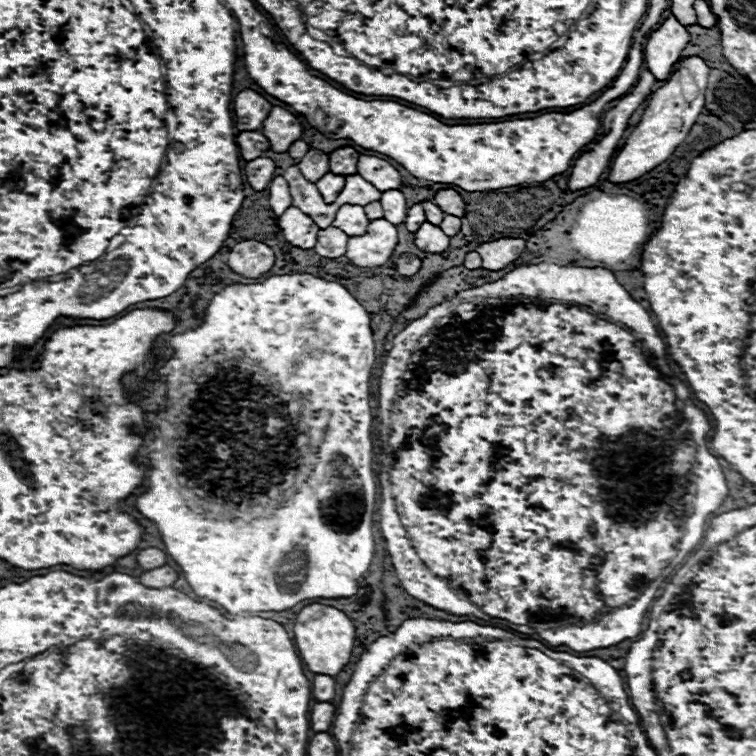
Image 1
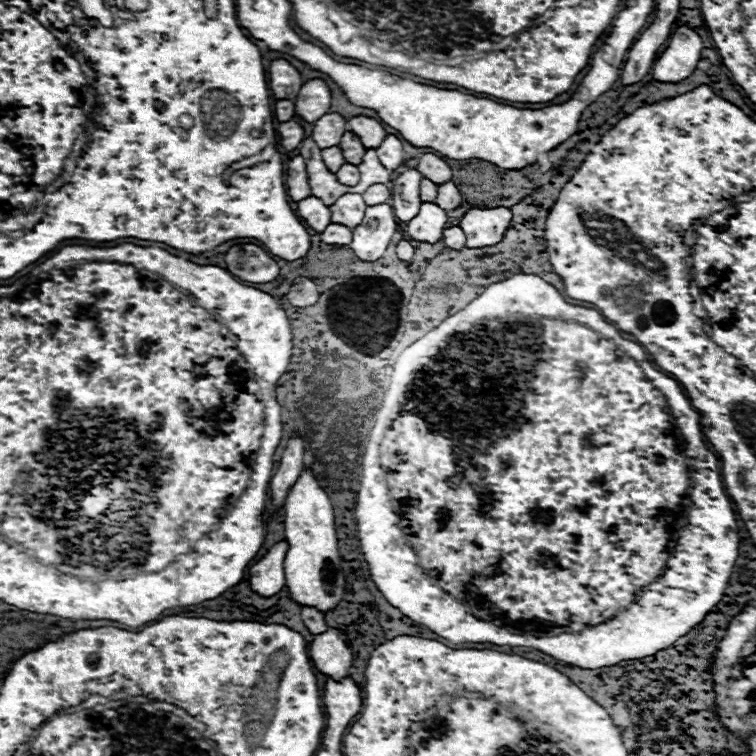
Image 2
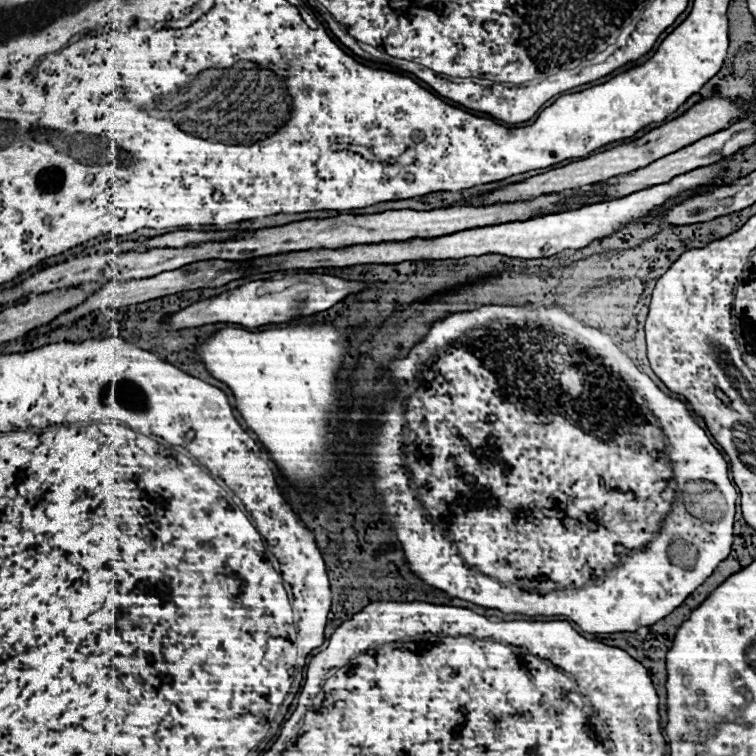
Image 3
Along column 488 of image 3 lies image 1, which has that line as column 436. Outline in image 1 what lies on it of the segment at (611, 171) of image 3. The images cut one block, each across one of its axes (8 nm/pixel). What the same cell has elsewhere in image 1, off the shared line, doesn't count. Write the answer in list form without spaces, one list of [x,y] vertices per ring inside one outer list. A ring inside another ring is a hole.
[[[438,190],[432,198],[436,206],[442,208],[442,212],[452,214],[452,216],[464,216],[464,200],[456,190]]]

